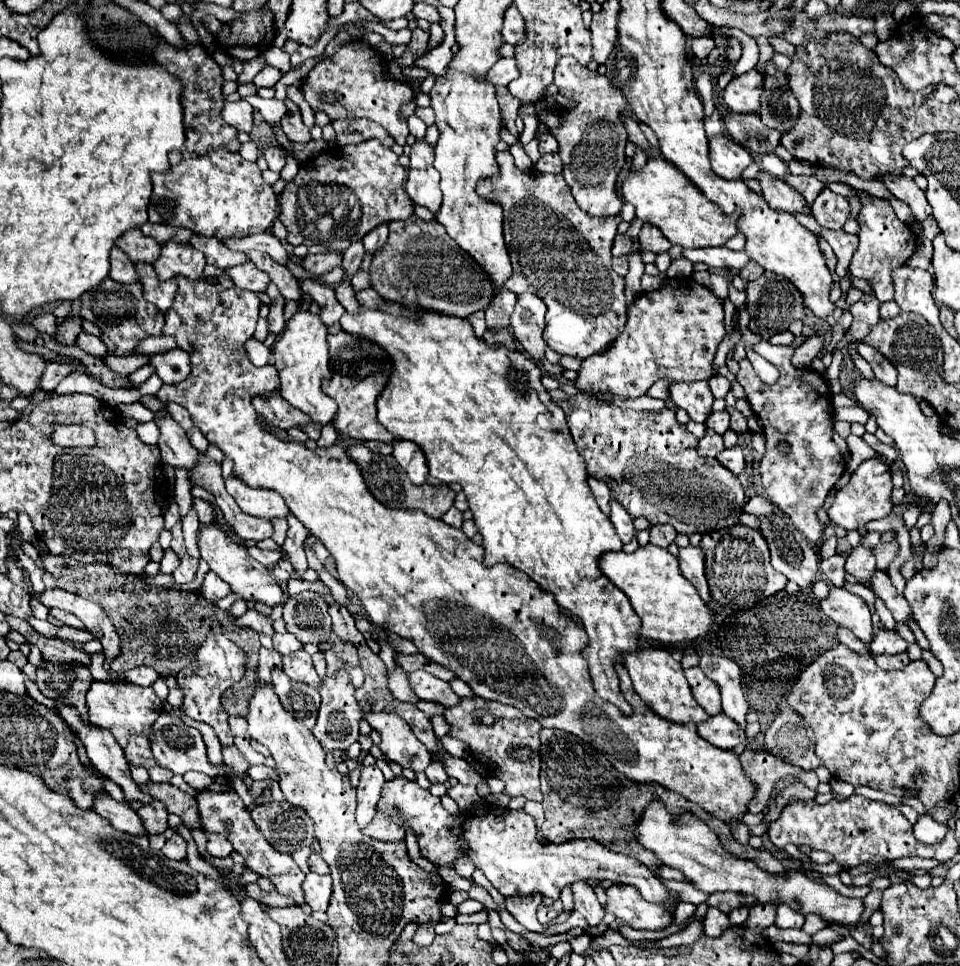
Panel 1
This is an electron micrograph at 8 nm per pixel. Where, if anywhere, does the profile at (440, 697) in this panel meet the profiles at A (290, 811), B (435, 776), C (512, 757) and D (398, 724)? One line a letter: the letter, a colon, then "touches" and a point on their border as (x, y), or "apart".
A: apart
B: apart
C: touches (454, 704)
D: apart

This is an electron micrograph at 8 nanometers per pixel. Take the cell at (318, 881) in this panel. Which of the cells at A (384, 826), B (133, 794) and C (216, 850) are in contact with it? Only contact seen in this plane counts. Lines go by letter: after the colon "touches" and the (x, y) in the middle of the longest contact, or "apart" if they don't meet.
A: apart
B: apart
C: apart

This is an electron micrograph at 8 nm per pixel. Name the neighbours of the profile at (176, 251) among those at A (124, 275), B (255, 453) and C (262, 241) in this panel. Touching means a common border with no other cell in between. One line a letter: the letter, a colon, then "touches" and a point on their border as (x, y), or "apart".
A: apart
B: touches (188, 278)
C: apart

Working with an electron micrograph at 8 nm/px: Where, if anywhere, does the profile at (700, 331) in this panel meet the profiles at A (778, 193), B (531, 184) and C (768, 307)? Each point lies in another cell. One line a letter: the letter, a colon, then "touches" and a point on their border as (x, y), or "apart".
A: apart
B: touches (624, 325)
C: apart

